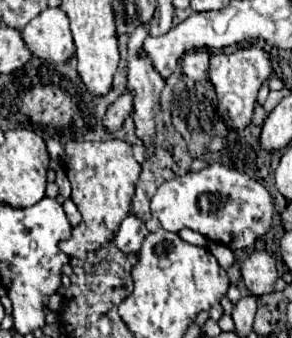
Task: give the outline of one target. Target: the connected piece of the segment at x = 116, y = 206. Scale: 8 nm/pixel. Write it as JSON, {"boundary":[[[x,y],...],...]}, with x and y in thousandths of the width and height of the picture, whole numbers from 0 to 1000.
{"boundary":[[[408,411],[339,423],[243,417],[223,429],[223,453],[223,512],[250,553],[243,589],[277,624],[284,648],[250,678],[243,701],[229,713],[209,713],[202,731],[236,760],[284,766],[291,749],[332,743],[353,719],[387,713],[387,701],[401,695],[414,654],[435,642],[449,618],[462,536],[476,530],[483,488],[462,476],[449,429]]]}

